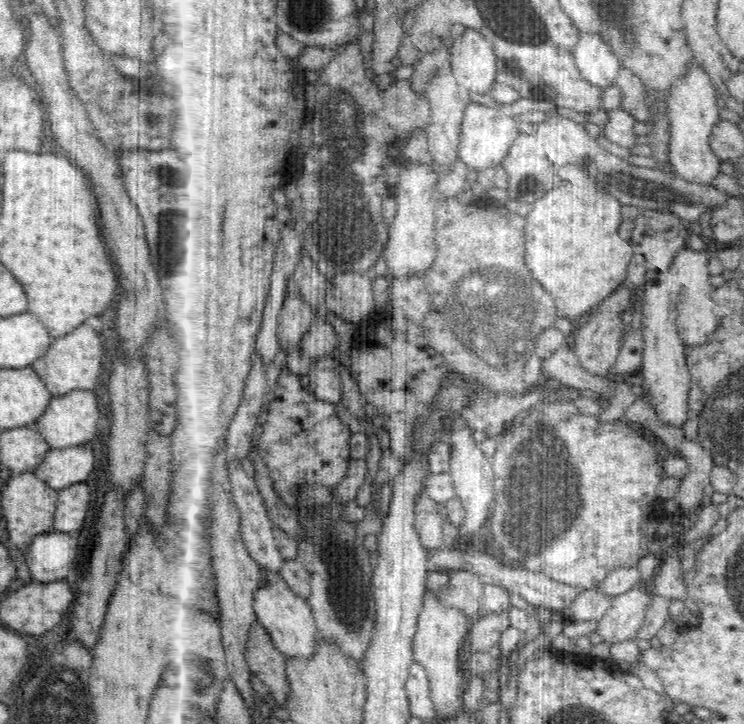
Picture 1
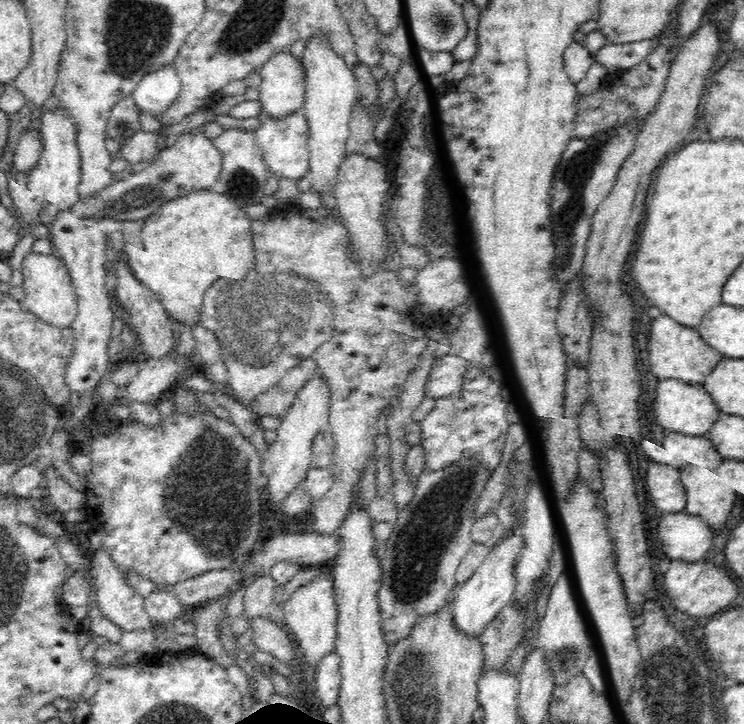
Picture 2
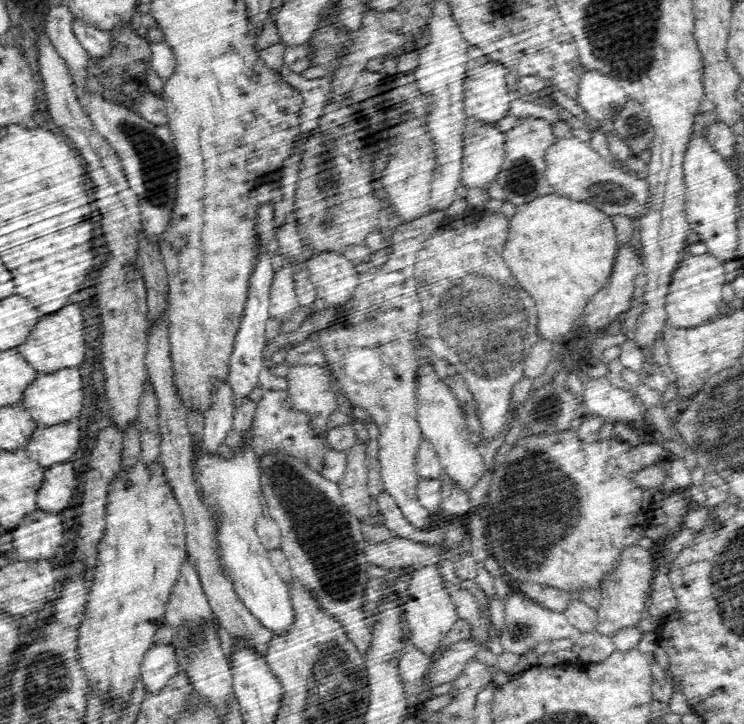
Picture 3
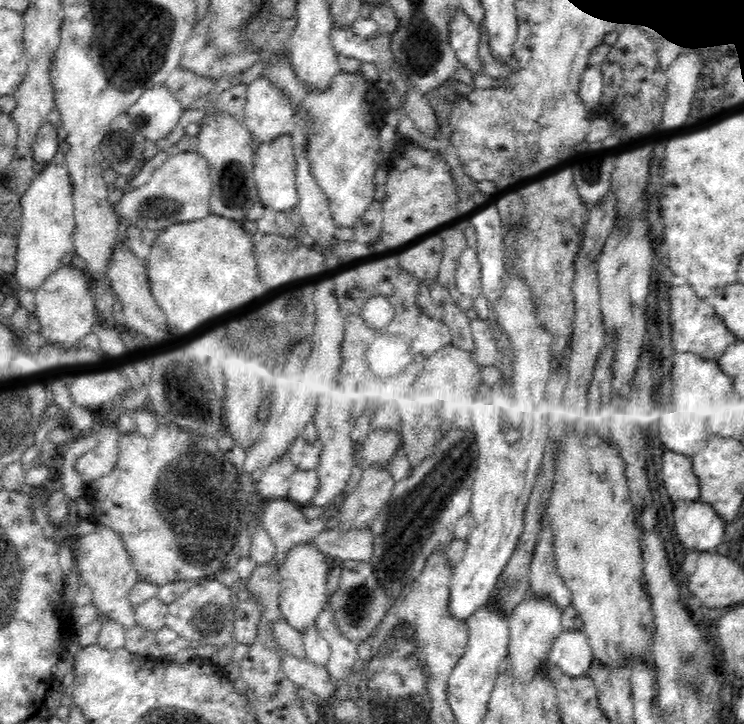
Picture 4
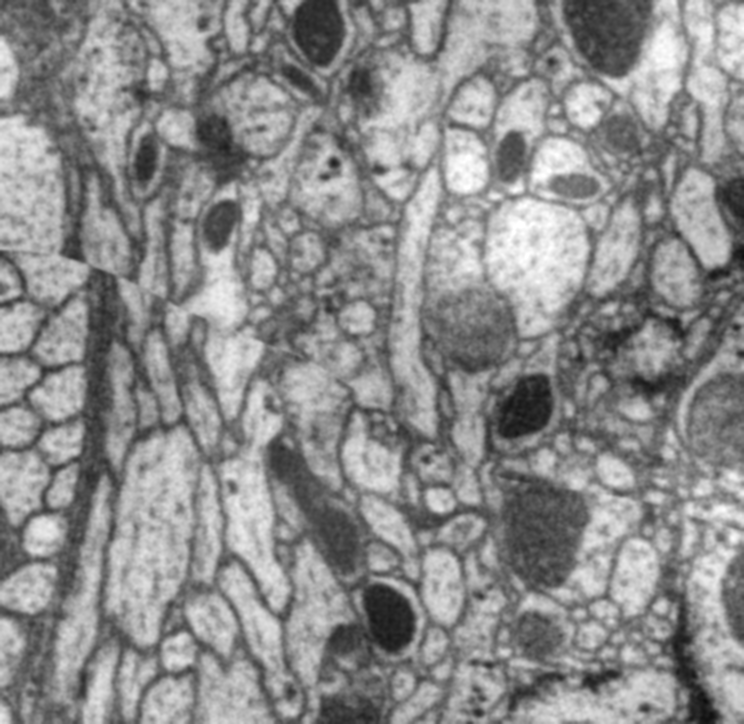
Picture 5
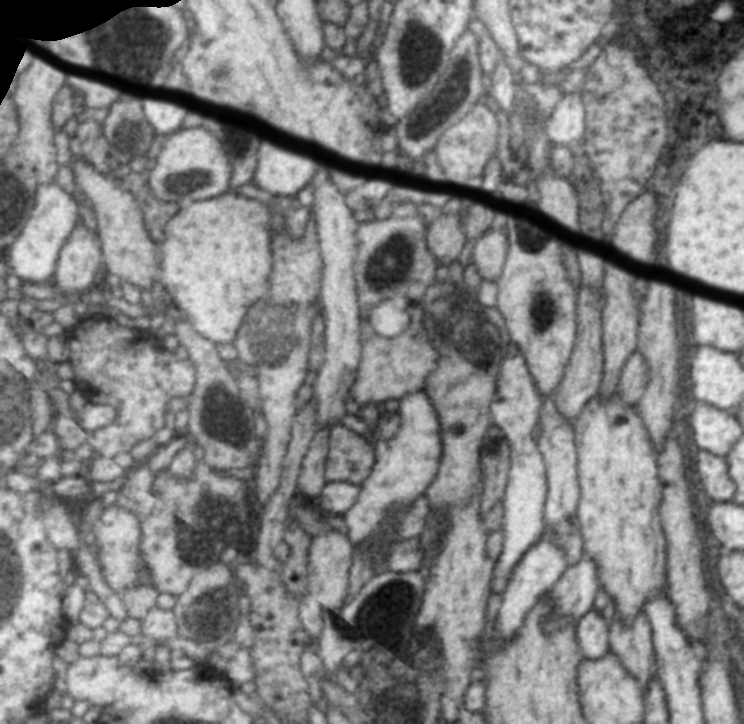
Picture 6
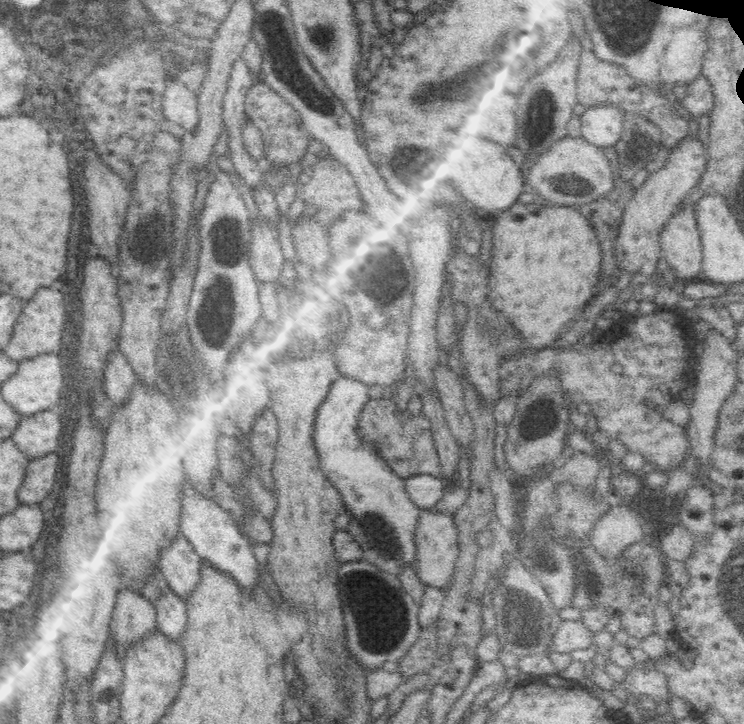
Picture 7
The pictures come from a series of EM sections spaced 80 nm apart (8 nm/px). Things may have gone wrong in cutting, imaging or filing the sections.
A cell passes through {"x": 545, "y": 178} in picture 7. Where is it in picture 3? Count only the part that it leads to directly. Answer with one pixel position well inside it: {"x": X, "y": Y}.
{"x": 572, "y": 167}

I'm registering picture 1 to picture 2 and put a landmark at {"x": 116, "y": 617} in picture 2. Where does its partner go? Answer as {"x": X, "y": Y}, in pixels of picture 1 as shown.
{"x": 633, "y": 621}

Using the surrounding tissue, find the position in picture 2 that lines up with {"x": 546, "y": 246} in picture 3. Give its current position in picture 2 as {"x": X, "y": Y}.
{"x": 217, "y": 248}

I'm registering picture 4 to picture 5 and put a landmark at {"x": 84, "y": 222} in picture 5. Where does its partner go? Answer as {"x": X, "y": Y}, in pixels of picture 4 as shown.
{"x": 648, "y": 213}

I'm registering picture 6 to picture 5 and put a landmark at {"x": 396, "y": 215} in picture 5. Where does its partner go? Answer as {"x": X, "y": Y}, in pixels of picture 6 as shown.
{"x": 353, "y": 209}

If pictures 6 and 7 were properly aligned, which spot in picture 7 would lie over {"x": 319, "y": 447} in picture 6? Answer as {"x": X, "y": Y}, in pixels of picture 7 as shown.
{"x": 444, "y": 442}

